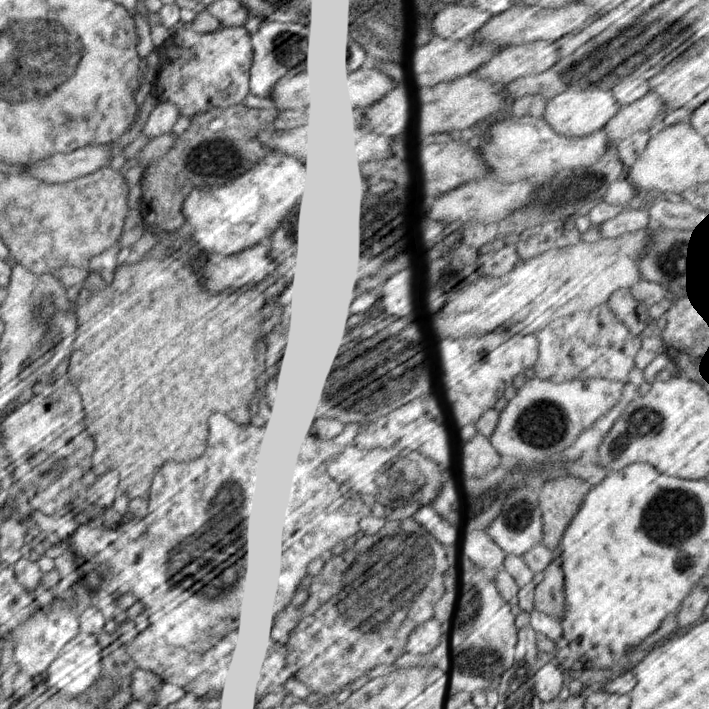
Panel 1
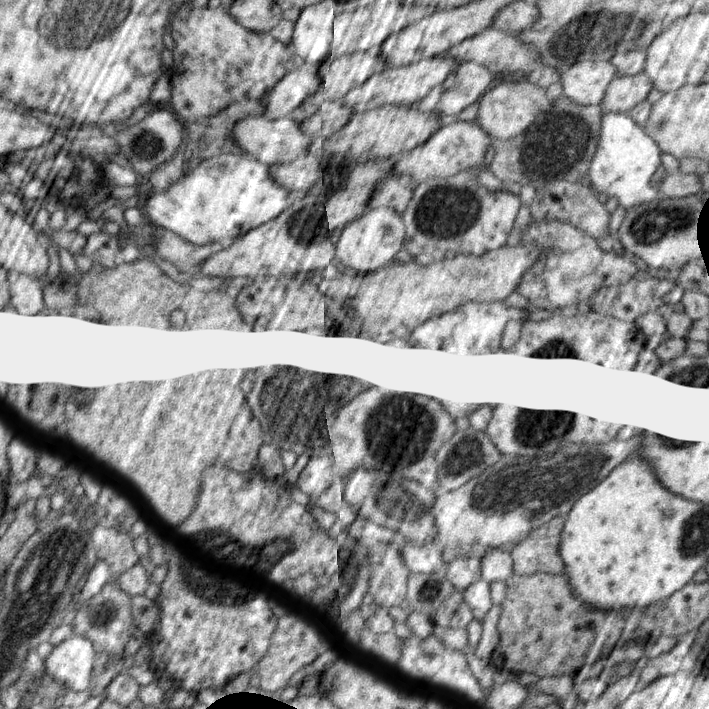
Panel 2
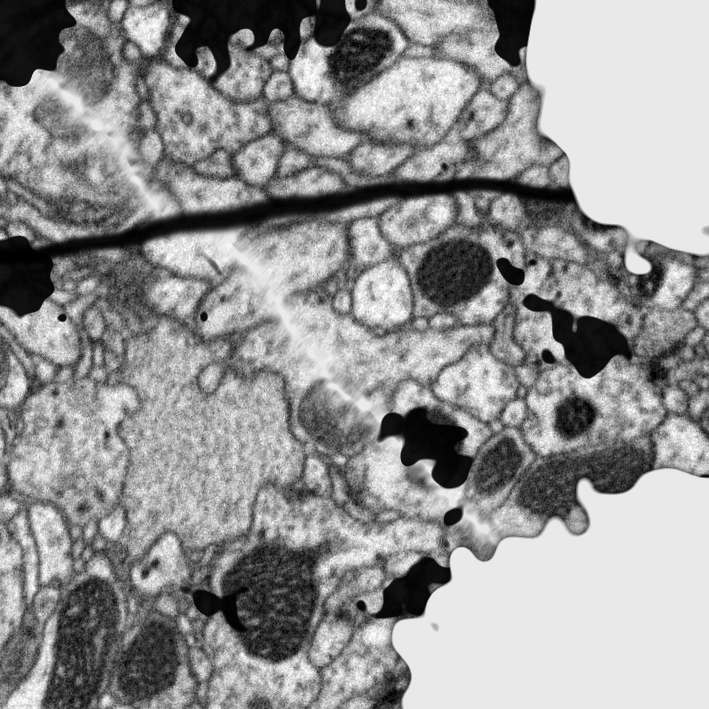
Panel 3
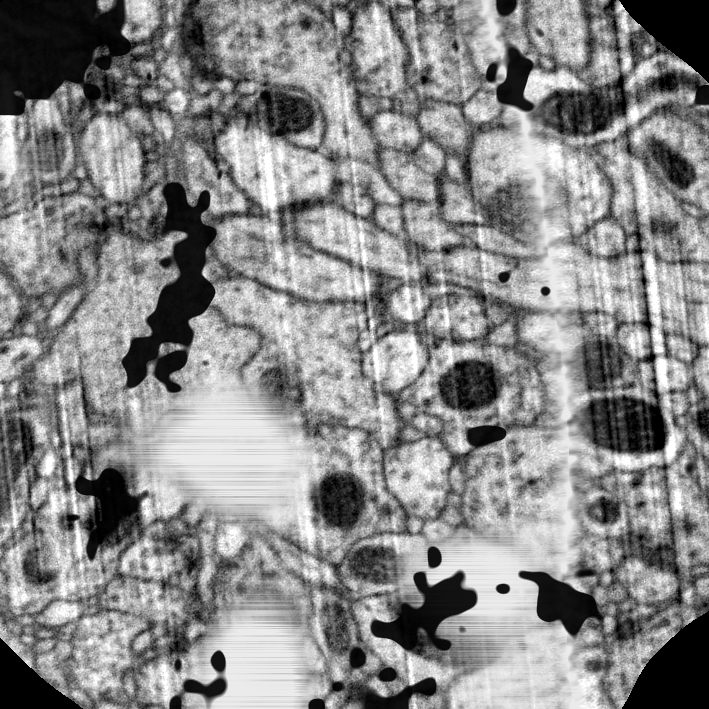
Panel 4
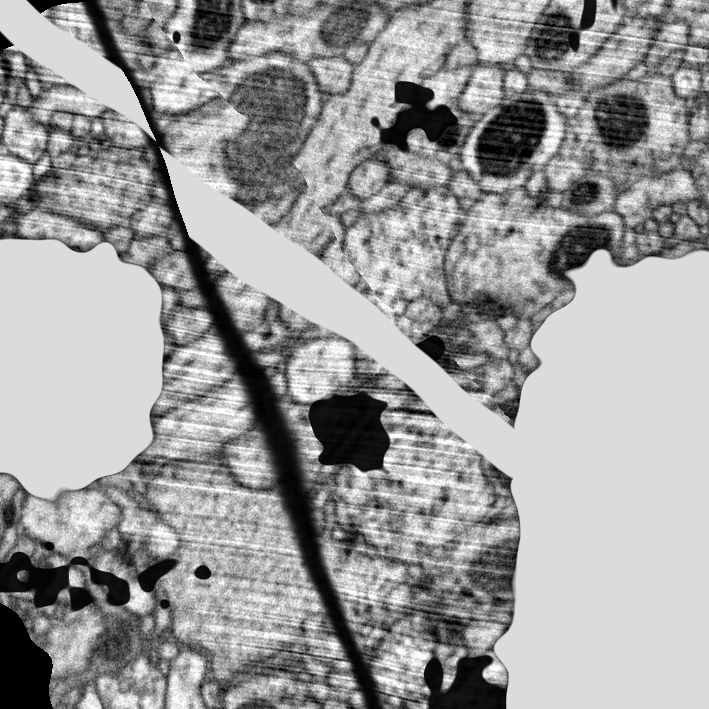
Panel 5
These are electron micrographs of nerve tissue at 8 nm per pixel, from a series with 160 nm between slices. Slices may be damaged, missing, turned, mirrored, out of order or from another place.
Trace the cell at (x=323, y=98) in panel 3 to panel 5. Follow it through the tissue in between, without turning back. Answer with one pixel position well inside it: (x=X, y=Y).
(x=194, y=42)

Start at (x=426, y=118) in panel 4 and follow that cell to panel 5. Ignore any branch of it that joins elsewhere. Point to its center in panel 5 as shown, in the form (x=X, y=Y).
(x=154, y=220)

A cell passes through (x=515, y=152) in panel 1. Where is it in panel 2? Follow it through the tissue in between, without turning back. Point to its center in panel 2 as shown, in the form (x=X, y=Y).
(x=506, y=111)

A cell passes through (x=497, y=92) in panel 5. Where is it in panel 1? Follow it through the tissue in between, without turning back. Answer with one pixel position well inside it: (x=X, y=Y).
(x=634, y=118)

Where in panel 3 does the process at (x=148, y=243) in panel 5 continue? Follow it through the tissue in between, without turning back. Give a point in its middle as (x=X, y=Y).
(x=257, y=163)

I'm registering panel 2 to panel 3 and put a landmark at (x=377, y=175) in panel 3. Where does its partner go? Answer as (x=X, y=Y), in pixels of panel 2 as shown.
(x=375, y=80)

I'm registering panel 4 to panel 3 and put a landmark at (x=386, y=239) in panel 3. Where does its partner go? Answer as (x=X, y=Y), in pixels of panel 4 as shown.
(x=443, y=320)

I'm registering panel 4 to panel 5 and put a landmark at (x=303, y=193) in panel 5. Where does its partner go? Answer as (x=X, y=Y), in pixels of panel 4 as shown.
(x=480, y=252)

